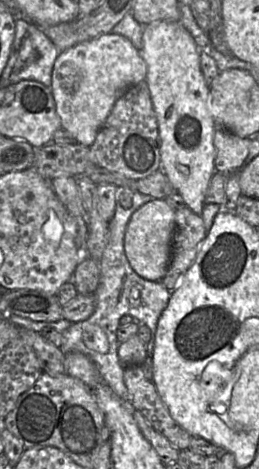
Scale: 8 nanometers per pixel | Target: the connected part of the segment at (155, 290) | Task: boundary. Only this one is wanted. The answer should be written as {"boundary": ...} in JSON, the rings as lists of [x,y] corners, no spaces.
{"boundary":[[[133,192],[132,206],[129,209],[121,207],[116,201],[115,213],[109,222],[108,242],[103,256],[98,262],[100,279],[95,296],[95,309],[86,320],[72,323],[62,332],[61,350],[66,353],[80,352],[88,356],[96,365],[102,379],[111,390],[122,400],[130,404],[129,393],[124,383],[124,368],[118,357],[119,342],[117,329],[124,315],[134,318],[138,324],[146,325],[155,338],[156,328],[161,313],[166,308],[171,291],[161,281],[148,281],[140,277],[130,266],[124,251],[124,235],[132,214],[142,205],[154,200],[149,195]]]}

